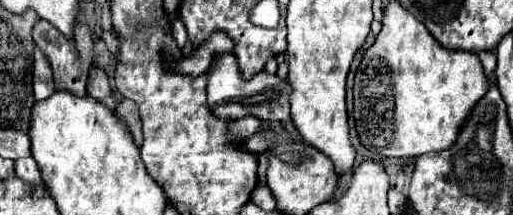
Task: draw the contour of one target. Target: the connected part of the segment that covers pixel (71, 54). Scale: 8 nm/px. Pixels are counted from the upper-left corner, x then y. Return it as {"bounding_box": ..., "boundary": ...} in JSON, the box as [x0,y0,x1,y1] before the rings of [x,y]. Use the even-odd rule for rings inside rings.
{"bounding_box":[32,20,94,96],"boundary":[[[38,20],[34,24],[32,38],[34,38],[36,46],[42,48],[42,52],[46,54],[46,58],[48,58],[48,62],[52,66],[56,88],[58,90],[68,90],[68,92],[72,92],[76,96],[86,96],[88,70],[90,70],[90,64],[94,62],[94,42],[92,42],[92,32],[90,32],[88,24],[86,22],[74,24],[74,44],[62,32],[58,32],[58,28],[54,28],[46,20]]]}

